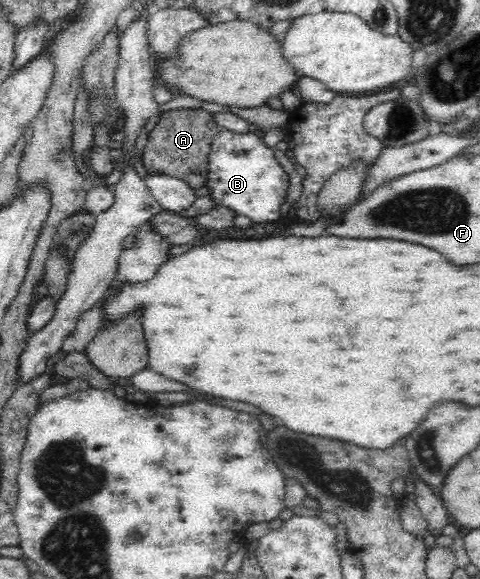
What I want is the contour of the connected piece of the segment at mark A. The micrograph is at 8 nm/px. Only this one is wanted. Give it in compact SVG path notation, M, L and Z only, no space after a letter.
M198 108L172 109L163 112L156 126L150 131L144 147L143 164L147 173L172 175L189 182L191 188L206 185L208 154L213 137L220 130L212 120L212 114Z

